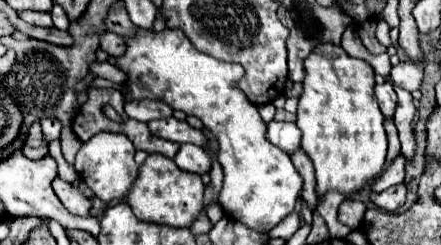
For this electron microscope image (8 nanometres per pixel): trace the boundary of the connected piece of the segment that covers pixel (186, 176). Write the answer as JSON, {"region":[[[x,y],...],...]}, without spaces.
{"region":[[[153,153],[139,167],[137,177],[139,179],[135,179],[133,187],[127,193],[127,203],[139,221],[169,225],[175,229],[189,229],[191,223],[199,217],[203,209],[203,189],[205,189],[199,175],[181,171],[173,159]]]}

